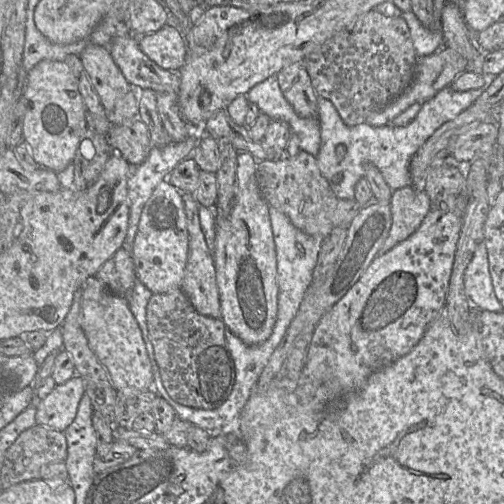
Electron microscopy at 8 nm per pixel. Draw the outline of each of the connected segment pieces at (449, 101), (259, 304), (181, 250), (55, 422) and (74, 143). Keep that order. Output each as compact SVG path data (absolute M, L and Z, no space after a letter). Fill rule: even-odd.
M451 85L447 86L432 99L422 103L415 119L403 127L392 124L375 127L367 122L347 126L332 102L319 97L317 117L321 127L321 142L316 158L320 172L335 196L343 200L354 200L356 184L365 177L368 164L377 167L392 191L411 186L409 165L415 153L437 129L470 108L482 93L483 88L456 91ZM337 174L343 175L339 183L333 180Z
M238 152L236 193L226 217L215 216L213 250L221 317L226 329L247 345L266 341L277 316L277 259L269 217L269 205L262 197L257 180L257 160L247 152Z
M165 179L154 189L141 213L131 255L136 278L153 294L181 288L185 276L189 234L182 194Z
M79 374L55 388L41 400L36 400L37 424L64 432L76 417L85 394L85 383Z
M42 60L28 73L23 95L27 99L23 139L39 167L59 174L72 164L88 129L77 80L64 61Z

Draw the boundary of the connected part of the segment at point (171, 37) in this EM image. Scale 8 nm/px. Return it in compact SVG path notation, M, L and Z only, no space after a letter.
M166 24L154 33L138 37L138 44L163 69L178 73L184 64L187 54L186 38L173 26Z

